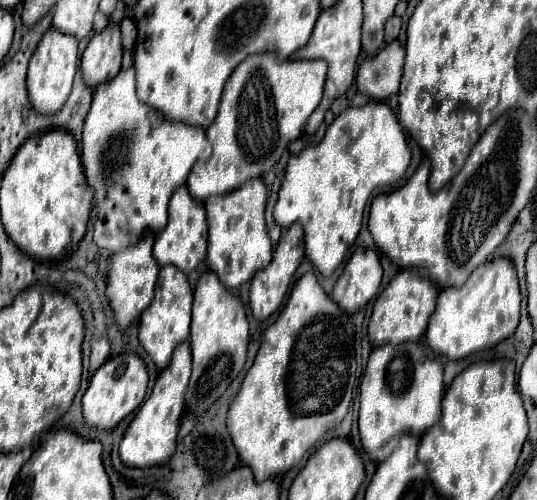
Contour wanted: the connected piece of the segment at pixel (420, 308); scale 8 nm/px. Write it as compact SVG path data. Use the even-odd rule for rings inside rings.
M401 270L389 286L379 294L373 314L367 326L369 340L373 346L381 344L401 344L407 340L419 340L427 328L427 320L431 312L435 310L435 300L437 300L439 288L431 280L423 280L417 276L415 270Z

